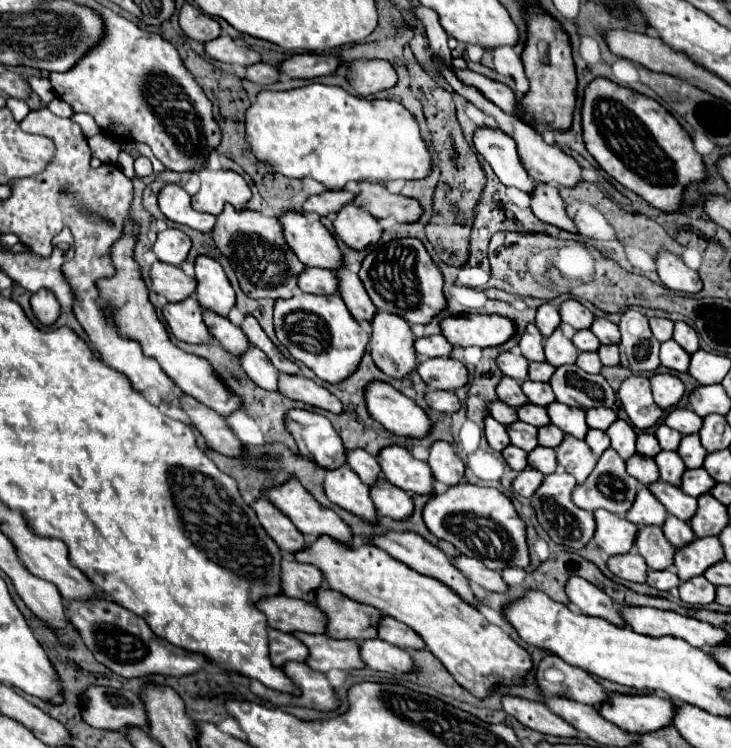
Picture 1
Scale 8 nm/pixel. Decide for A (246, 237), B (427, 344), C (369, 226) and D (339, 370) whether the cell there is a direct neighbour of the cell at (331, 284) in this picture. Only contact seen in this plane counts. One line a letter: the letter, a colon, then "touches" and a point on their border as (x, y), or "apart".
A: touches (298, 278)
B: apart
C: apart
D: touches (317, 294)

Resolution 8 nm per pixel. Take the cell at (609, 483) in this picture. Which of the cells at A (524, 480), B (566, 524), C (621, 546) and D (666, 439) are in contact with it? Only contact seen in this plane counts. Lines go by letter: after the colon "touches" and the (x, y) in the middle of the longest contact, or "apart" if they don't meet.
A: apart
B: touches (576, 504)
C: touches (609, 512)
D: apart

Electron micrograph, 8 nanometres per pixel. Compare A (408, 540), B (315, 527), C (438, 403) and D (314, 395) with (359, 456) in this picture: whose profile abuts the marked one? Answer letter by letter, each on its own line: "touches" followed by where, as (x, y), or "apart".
A: apart
B: apart
C: apart
D: apart

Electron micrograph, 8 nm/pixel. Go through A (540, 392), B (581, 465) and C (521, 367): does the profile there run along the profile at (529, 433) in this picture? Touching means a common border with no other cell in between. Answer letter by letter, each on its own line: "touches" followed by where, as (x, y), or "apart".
A: apart
B: apart
C: apart

